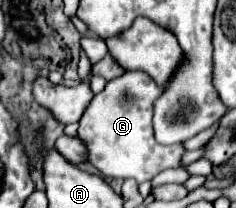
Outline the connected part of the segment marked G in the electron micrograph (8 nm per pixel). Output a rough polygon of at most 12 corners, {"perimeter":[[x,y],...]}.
{"perimeter":[[124,72],[78,126],[88,162],[142,184],[180,166],[182,144],[154,140],[164,88]]}

